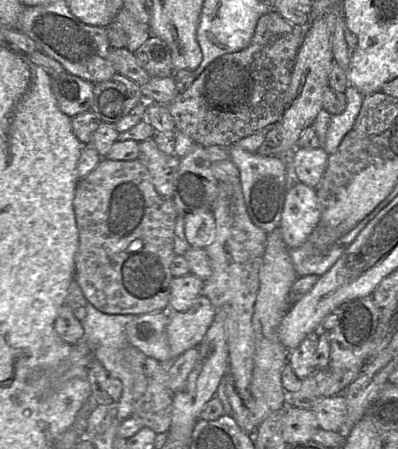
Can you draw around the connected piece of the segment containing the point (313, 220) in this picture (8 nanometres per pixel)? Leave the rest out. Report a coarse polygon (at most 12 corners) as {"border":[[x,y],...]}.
{"border":[[287,189],[278,229],[289,249],[320,220],[315,189]]}

